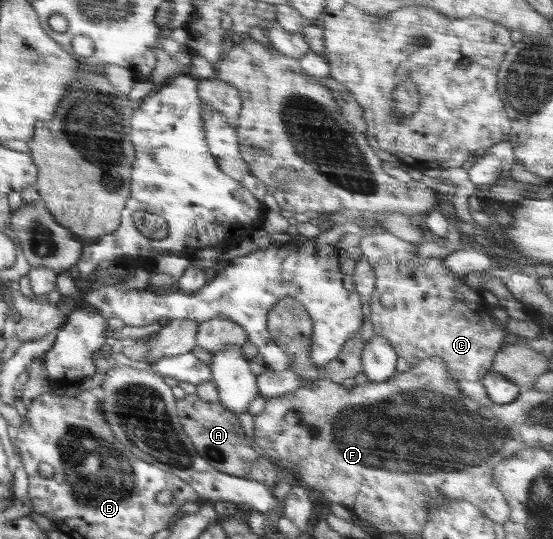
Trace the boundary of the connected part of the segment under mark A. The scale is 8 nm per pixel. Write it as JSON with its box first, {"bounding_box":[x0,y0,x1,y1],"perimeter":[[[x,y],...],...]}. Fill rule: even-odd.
{"bounding_box":[176,394,279,489],"perimeter":[[[196,394],[176,400],[176,410],[184,432],[189,436],[196,452],[215,469],[242,478],[261,482],[274,489],[279,471],[270,461],[257,454],[245,439],[239,418],[227,411],[221,403],[203,401]]]}

